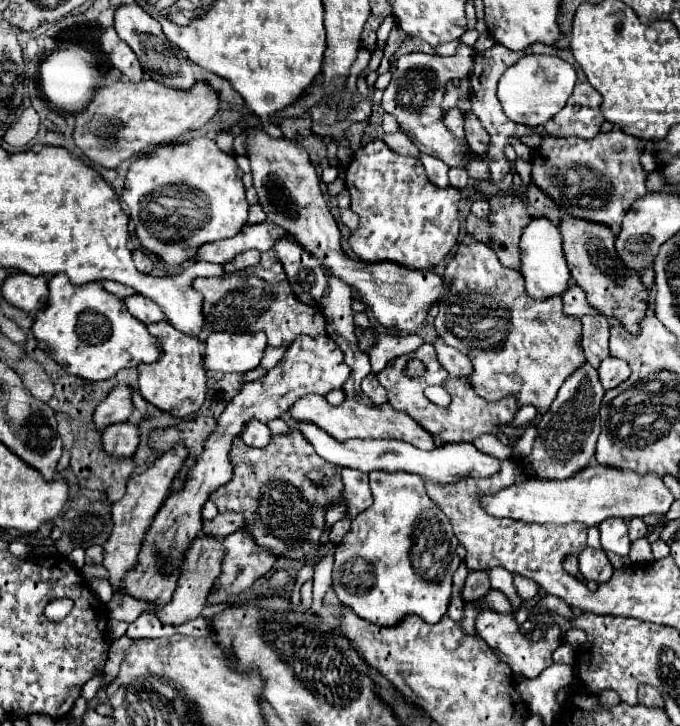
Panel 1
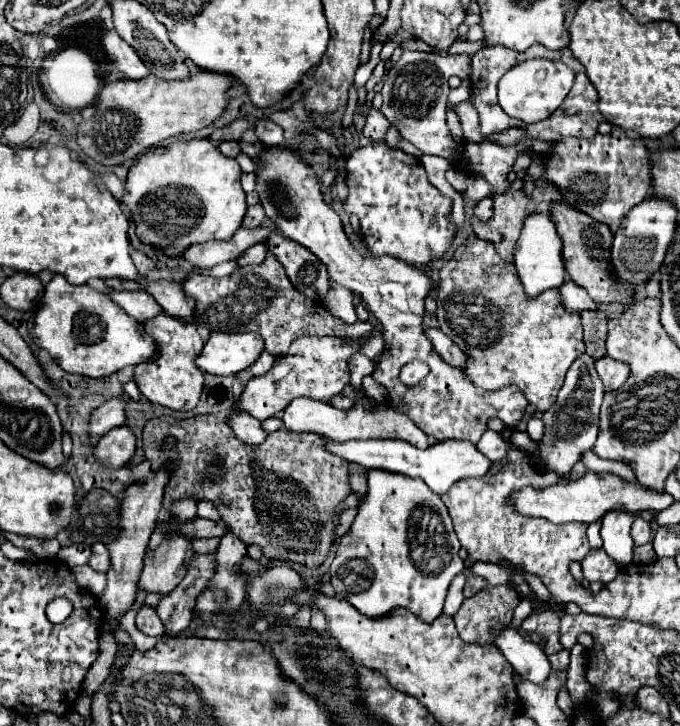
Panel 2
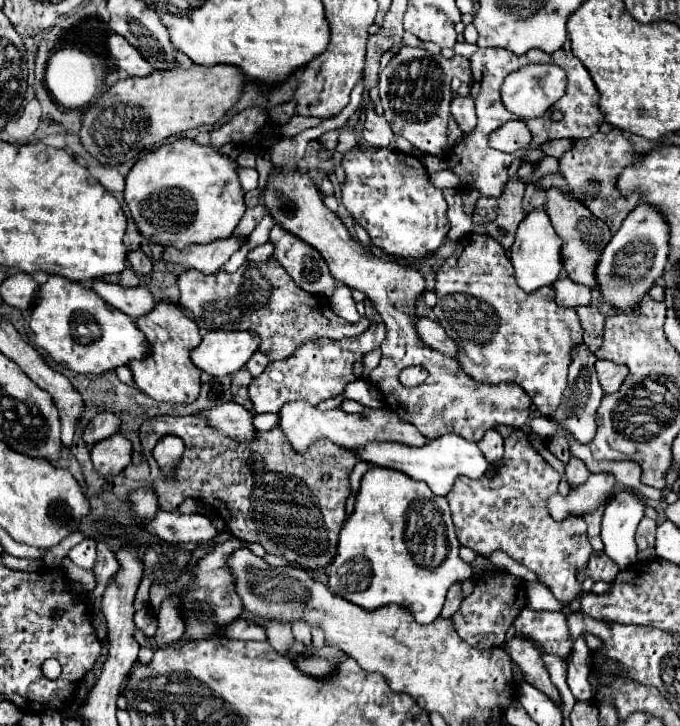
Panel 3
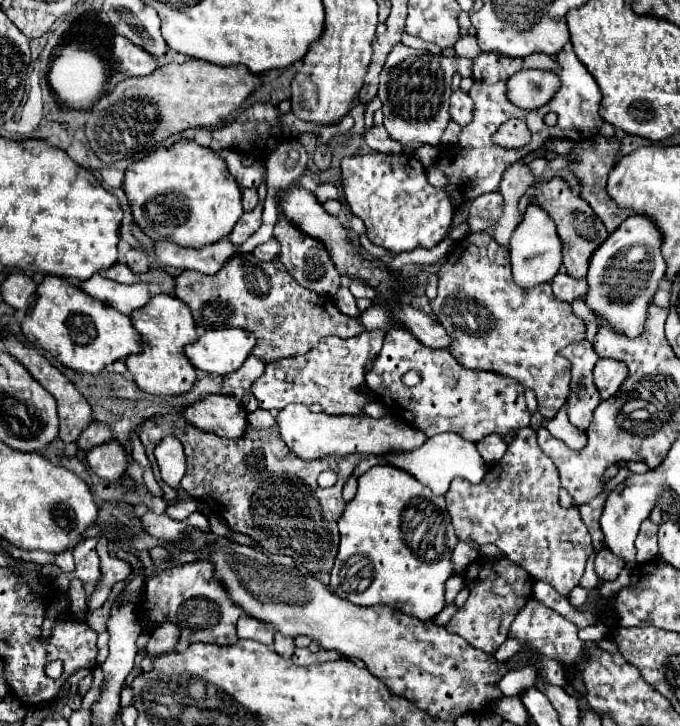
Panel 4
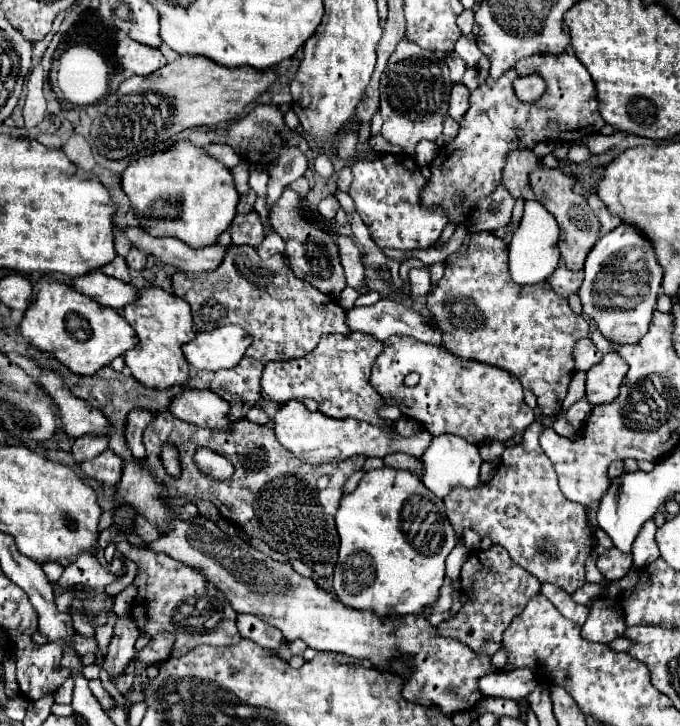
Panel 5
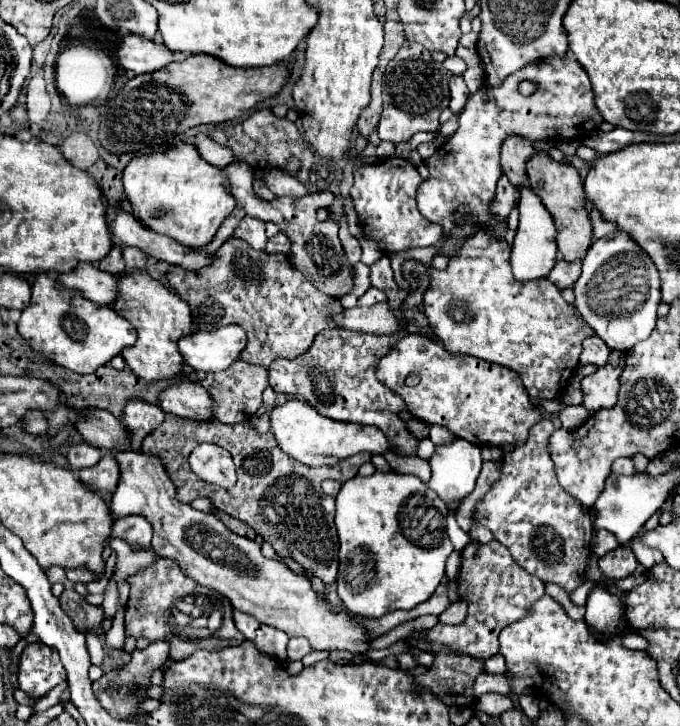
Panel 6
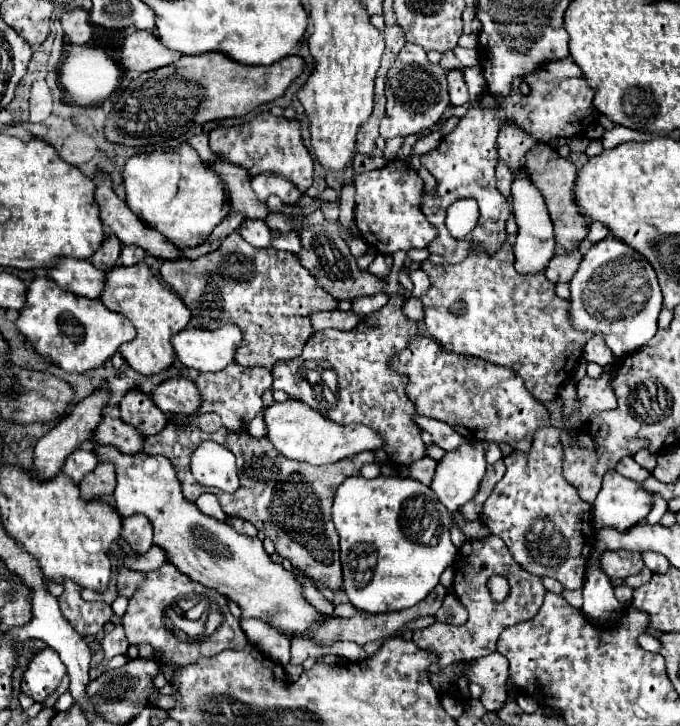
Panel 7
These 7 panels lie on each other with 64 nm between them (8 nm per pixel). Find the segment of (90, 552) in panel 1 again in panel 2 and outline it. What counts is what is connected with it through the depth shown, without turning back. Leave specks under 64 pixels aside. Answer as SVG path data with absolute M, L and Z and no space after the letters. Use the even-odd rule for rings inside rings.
M98 542L92 545L92 560L90 560L90 566L96 572L102 572L106 574L108 568L110 568L110 554L106 545Z

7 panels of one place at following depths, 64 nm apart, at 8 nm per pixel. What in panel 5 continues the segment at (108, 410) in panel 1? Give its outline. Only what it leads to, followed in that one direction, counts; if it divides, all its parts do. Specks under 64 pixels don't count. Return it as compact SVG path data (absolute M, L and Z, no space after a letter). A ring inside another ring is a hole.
M80 436L80 438L74 440L72 456L80 464L80 462L86 462L86 460L94 460L106 448L108 448L108 440L104 440L104 436Z

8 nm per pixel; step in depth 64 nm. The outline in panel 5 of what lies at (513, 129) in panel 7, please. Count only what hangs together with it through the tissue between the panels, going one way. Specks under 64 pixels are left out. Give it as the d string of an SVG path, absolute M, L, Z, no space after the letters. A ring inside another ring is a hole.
M530 148L508 152L504 162L502 184L510 190L514 198L520 198L522 188L528 184L528 174L532 172L532 168L536 168L536 164L538 164L538 156Z

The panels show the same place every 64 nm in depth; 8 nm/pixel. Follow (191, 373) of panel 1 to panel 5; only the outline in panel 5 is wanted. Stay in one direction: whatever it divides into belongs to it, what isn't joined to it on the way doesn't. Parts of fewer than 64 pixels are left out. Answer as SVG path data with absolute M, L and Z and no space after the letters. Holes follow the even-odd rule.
M150 284L138 288L136 300L126 304L118 312L138 334L138 344L124 354L126 366L132 372L132 376L148 388L170 388L174 384L186 384L190 366L180 346L196 336L192 328L192 314L188 302Z

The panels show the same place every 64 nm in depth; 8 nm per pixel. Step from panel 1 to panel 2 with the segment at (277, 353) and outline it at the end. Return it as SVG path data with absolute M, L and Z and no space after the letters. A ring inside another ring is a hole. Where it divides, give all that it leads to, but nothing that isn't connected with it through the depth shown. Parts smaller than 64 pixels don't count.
M266 350L260 354L260 358L250 366L250 370L252 370L252 374L254 376L260 376L260 374L264 374L264 372L268 372L268 368L272 368L272 364L274 364L274 360L276 358L272 358Z

